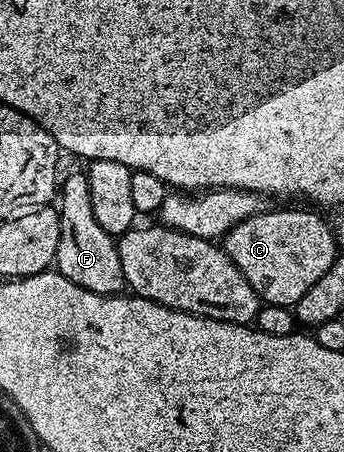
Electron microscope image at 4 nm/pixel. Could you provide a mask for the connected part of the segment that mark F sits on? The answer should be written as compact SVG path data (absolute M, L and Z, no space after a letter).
M79 170L79 172L71 172L66 176L67 173L61 180L63 208L58 209L61 238L57 242L54 267L62 276L69 278L69 282L73 282L93 294L120 295L127 288L127 283L121 270L119 246L116 237L101 230L101 226L97 226L97 218L93 218L87 173Z

